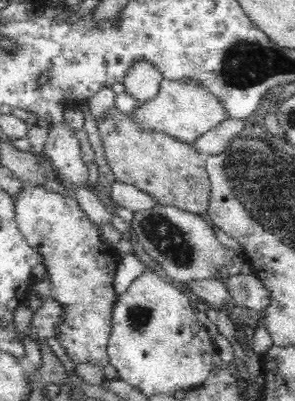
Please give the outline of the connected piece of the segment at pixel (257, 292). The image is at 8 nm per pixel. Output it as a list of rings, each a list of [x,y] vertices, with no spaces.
[[[238,274],[237,276],[228,278],[224,283],[226,286],[226,290],[228,290],[228,294],[230,296],[230,304],[234,304],[236,306],[243,306],[250,309],[262,310],[266,309],[268,305],[270,305],[268,288],[262,284],[262,281],[258,279],[258,276],[251,274]]]

